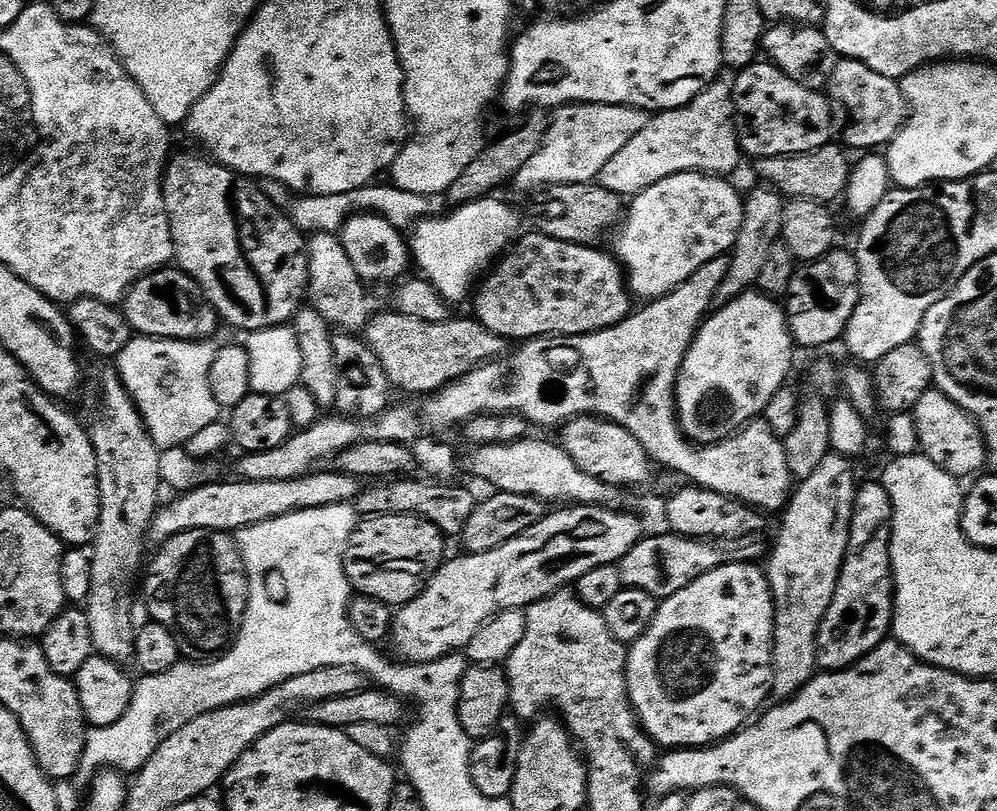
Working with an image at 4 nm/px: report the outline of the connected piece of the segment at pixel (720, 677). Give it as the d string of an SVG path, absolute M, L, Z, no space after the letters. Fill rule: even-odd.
M726 562L713 572L707 572L698 577L690 586L678 590L678 594L669 596L667 600L659 601L654 622L648 627L646 634L642 634L642 638L635 640L627 649L627 654L628 696L632 700L632 708L636 711L640 727L656 741L661 749L683 750L715 745L719 741L727 740L729 736L735 736L765 707L764 699L770 696L772 686L772 639L774 638L775 617L776 604L772 600L772 587L768 584L765 569L755 568L752 564Z

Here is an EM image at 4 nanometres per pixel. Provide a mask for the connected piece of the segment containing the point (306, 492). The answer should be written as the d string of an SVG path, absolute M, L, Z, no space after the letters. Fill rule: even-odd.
M318 470L302 478L278 482L254 482L232 478L229 484L216 484L217 482L201 484L198 488L177 495L173 504L165 503L157 511L150 529L151 539L163 542L190 530L235 534L242 528L270 522L291 512L352 504L362 491L361 481L339 470L324 471Z

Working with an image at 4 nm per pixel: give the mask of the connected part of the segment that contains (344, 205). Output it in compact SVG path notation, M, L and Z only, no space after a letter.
M371 184L358 190L348 191L346 194L299 197L291 209L291 217L297 228L303 232L310 234L326 232L335 235L343 229L344 223L351 216L352 211L375 212L376 215L385 217L391 225L401 230L413 227L431 213L429 210L432 202L429 197L412 194L393 184L378 185Z

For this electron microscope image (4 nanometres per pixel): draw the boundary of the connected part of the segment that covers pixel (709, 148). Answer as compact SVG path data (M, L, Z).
M724 78L708 85L702 94L681 108L655 113L644 130L611 158L598 177L598 182L614 194L631 198L642 190L683 172L707 172L710 176L731 177L740 164L742 149L736 118L736 97L731 83Z

